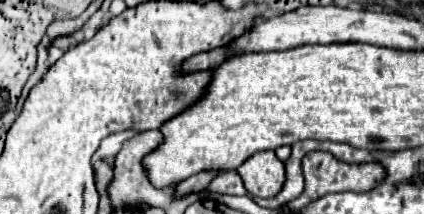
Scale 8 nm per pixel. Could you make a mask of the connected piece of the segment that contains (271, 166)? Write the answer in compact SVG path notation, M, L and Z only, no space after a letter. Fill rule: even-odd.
M273 151L251 155L237 169L237 173L243 177L245 189L261 198L274 197L285 183L285 165L275 157Z

